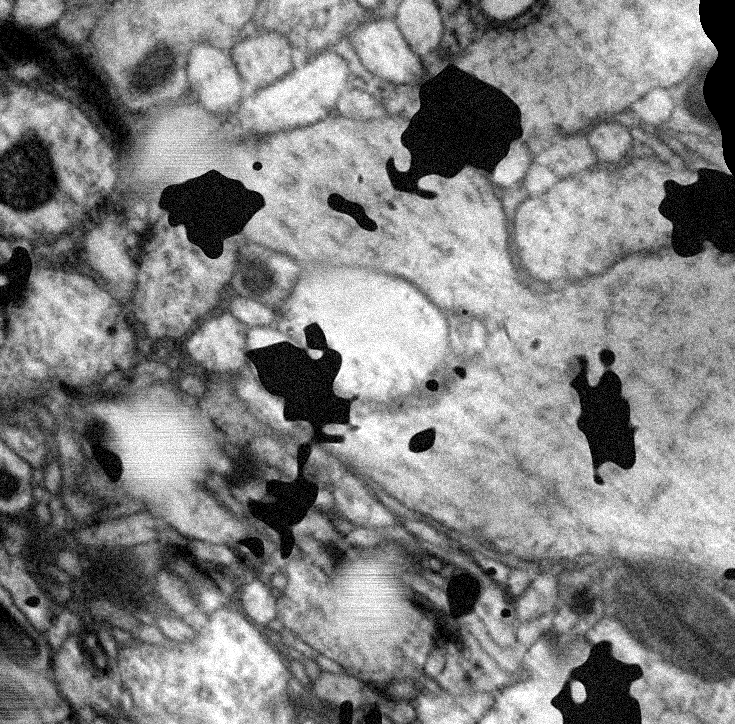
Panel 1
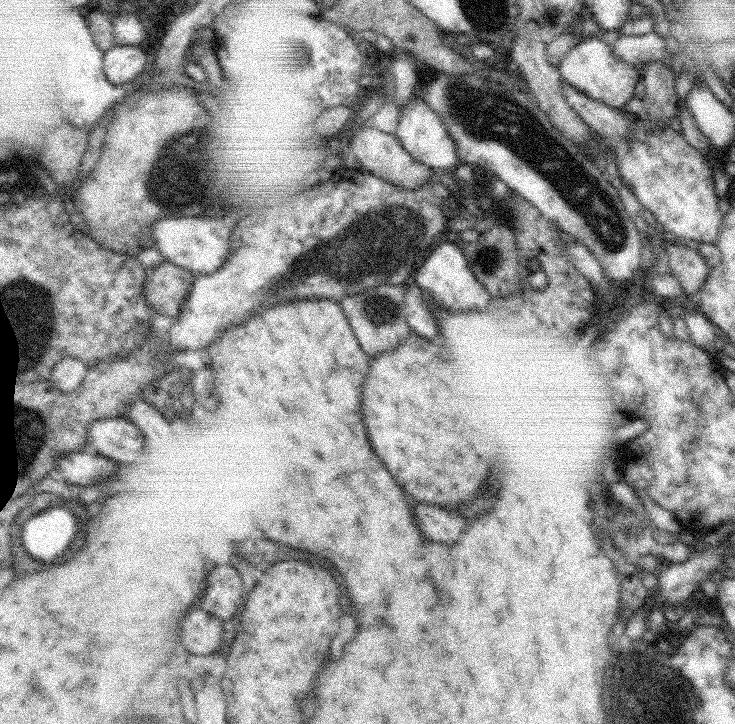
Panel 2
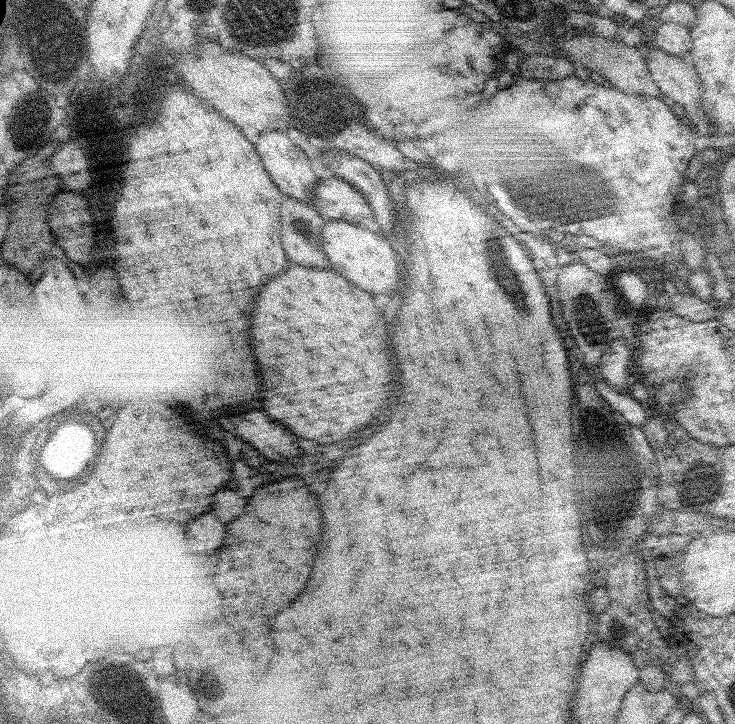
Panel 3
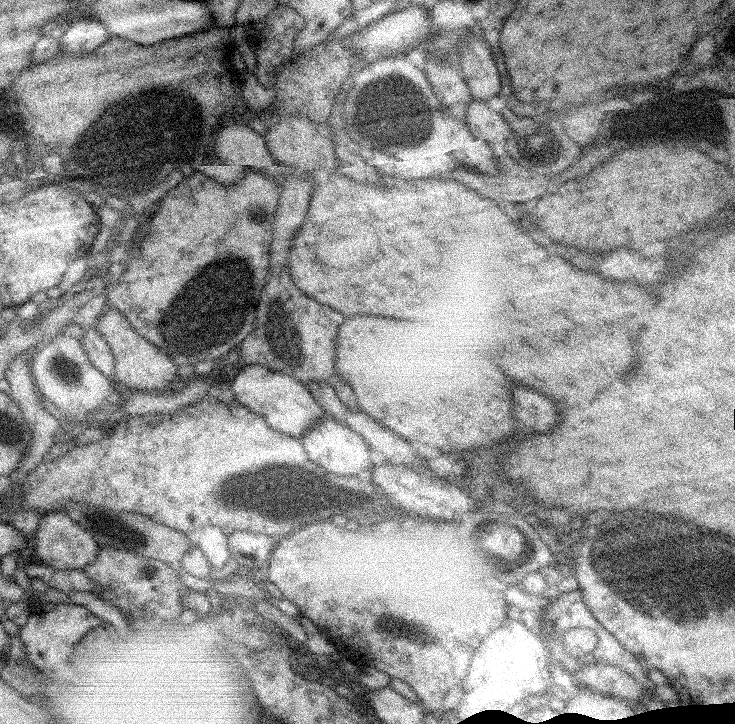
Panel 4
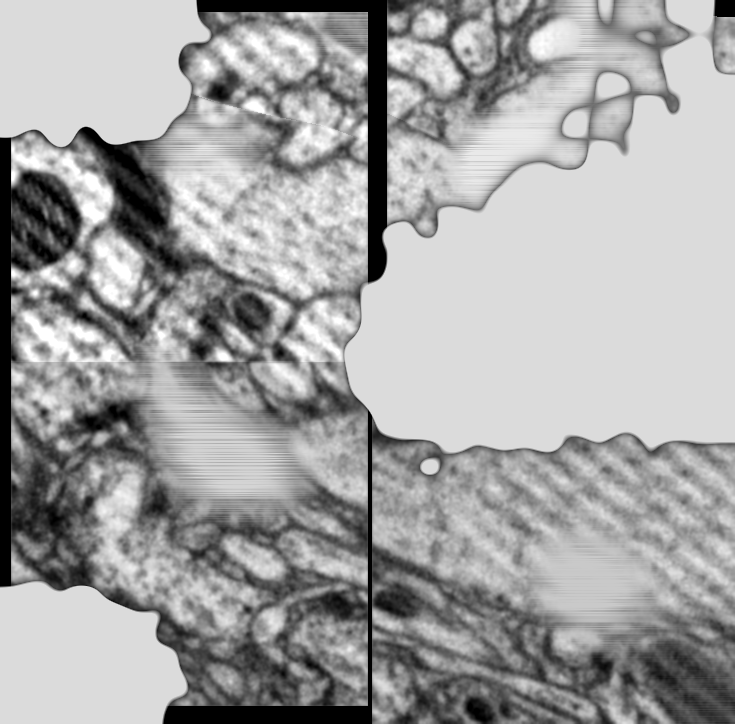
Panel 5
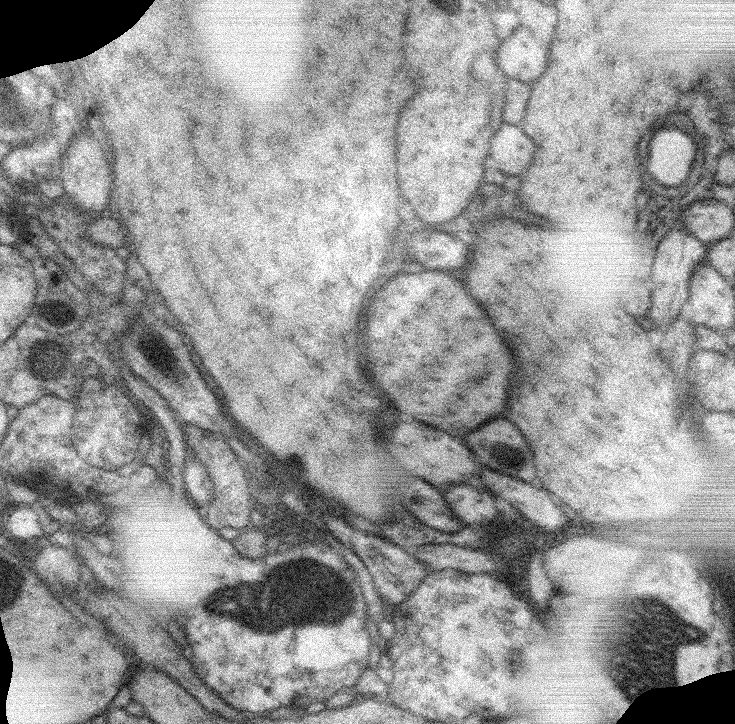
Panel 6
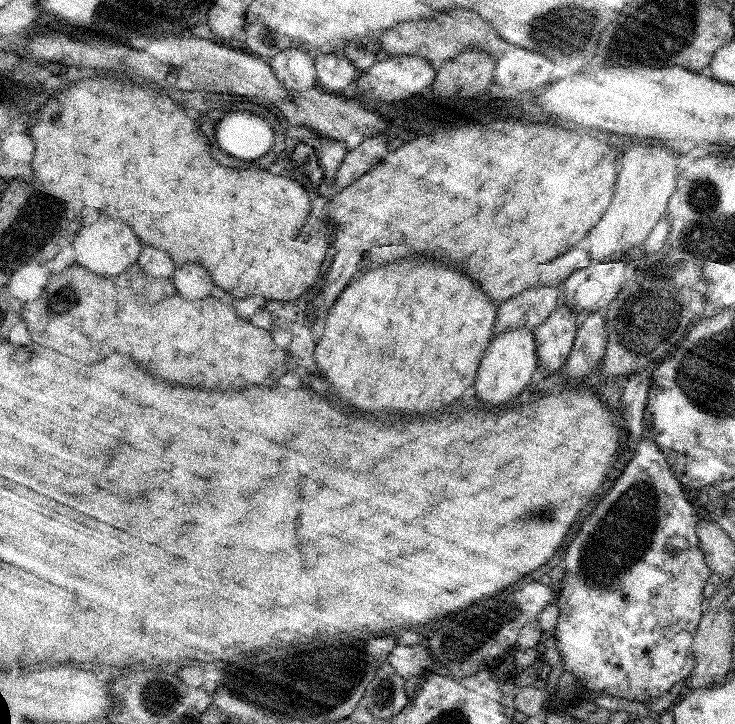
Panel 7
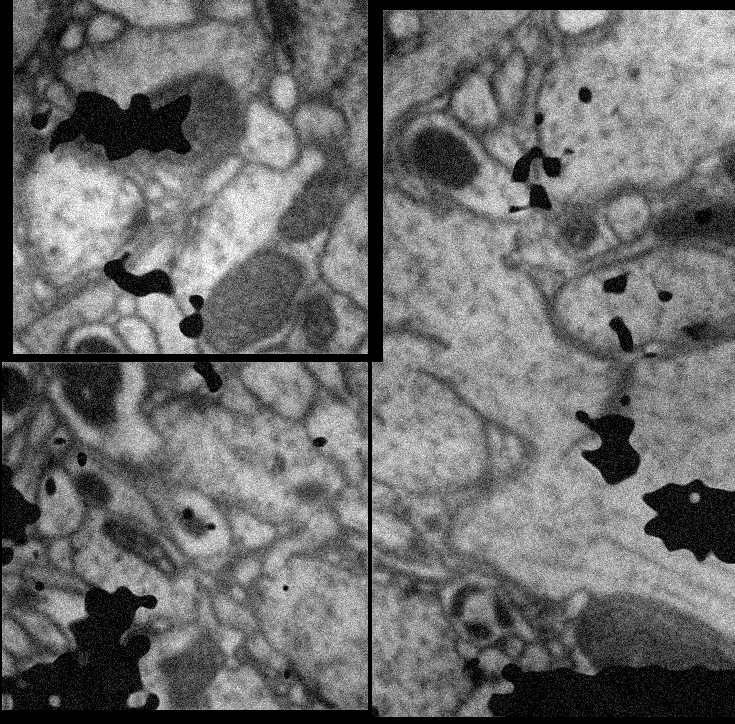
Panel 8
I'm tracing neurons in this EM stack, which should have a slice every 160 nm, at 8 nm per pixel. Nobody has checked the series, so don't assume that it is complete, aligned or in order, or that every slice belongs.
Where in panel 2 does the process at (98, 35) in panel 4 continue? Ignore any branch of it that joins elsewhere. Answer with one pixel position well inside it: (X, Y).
(122, 61)

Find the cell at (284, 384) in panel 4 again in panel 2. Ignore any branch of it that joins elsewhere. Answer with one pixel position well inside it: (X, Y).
(446, 274)

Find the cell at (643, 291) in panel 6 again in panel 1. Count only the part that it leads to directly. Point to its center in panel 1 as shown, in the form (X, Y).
(355, 104)

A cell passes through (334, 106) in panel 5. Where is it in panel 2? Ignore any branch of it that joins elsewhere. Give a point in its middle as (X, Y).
(167, 286)

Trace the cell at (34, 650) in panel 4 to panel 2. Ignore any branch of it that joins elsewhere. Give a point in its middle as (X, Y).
(721, 124)

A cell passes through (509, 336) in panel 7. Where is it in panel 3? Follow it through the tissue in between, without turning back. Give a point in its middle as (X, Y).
(363, 255)

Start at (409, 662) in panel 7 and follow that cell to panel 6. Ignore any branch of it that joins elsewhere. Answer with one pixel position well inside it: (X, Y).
(199, 489)

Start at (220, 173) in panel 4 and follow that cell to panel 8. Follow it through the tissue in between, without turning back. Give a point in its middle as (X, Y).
(266, 138)

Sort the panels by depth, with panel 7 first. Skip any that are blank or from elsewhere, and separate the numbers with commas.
7, 3, 6, 5, 1, 2, 8, 4

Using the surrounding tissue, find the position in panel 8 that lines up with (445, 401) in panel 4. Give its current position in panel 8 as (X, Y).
(443, 459)

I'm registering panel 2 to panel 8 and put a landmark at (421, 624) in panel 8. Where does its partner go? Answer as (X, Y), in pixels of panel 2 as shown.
(642, 476)

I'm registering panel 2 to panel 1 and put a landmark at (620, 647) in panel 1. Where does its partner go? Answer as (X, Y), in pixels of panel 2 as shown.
(704, 692)

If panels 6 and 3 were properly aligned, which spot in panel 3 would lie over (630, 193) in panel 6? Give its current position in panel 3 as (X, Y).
(108, 446)

